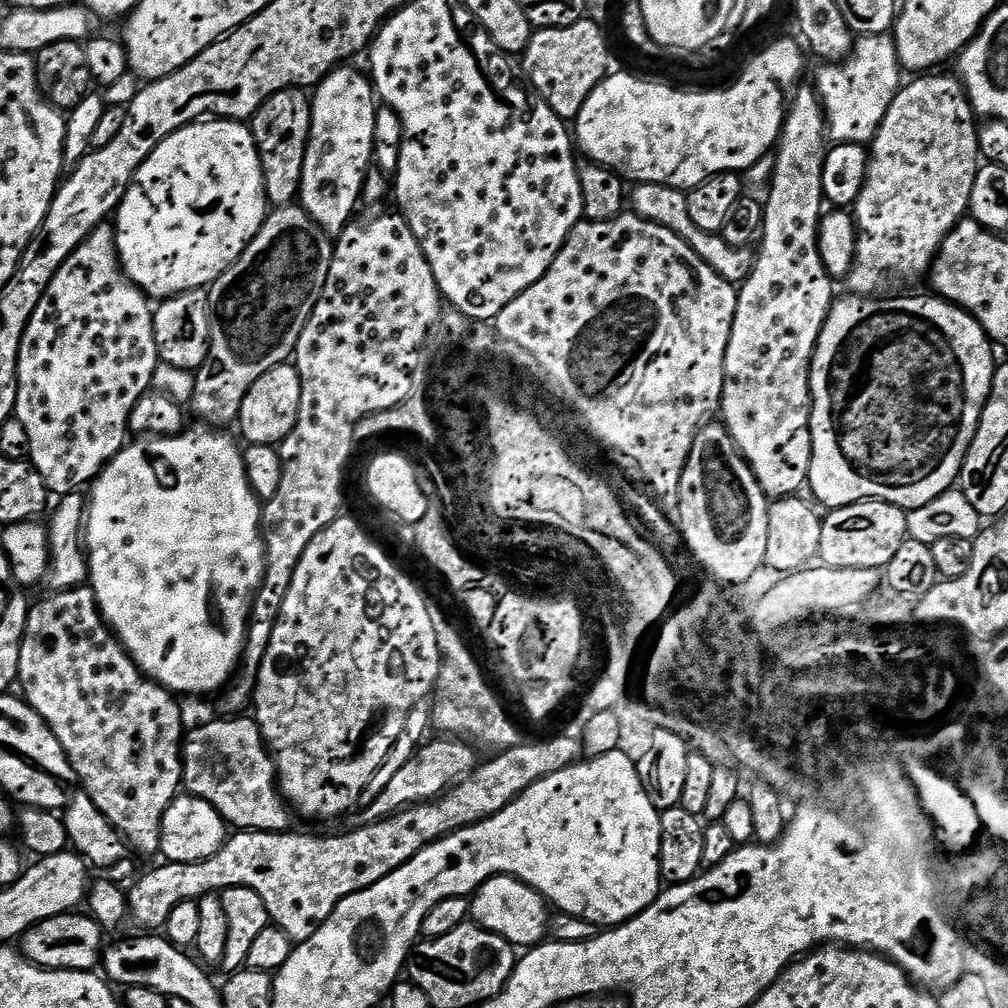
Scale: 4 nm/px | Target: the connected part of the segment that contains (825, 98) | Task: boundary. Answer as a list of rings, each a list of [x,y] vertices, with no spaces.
[[[891,35],[860,36],[847,60],[828,62],[816,76],[814,87],[828,117],[827,133],[841,144],[867,145],[876,136],[890,102],[900,93],[902,65]]]

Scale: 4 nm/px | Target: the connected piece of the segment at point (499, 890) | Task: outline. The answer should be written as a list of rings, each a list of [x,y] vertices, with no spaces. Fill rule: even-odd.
[[[491,876],[491,878],[489,878],[488,881],[486,881],[476,892],[473,892],[470,897],[471,919],[475,921],[475,923],[479,924],[481,928],[485,928],[486,930],[490,930],[494,934],[498,934],[502,938],[506,938],[509,944],[515,946],[520,950],[535,948],[537,944],[545,943],[546,937],[550,932],[550,915],[548,916],[548,912],[550,913],[550,905],[548,901],[545,900],[539,892],[535,892],[526,882],[522,882],[520,879],[518,879],[517,876]]]

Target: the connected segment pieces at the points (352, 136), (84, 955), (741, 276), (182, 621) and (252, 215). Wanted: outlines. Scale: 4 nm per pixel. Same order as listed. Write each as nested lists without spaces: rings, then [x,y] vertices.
[[[352,67],[336,68],[323,82],[316,85],[312,96],[312,125],[306,146],[306,162],[302,166],[299,203],[308,211],[310,218],[318,222],[323,232],[329,234],[339,234],[353,219],[352,211],[355,210],[356,203],[361,203],[364,195],[364,178],[374,164],[374,122],[378,97],[371,79]]]
[[[79,911],[67,912],[61,916],[46,918],[46,922],[41,924],[35,924],[20,937],[19,951],[31,964],[37,964],[40,968],[51,968],[54,972],[93,971],[102,960],[102,949],[106,944],[105,933],[91,915],[80,915]]]
[[[636,184],[633,189],[633,192],[632,189],[630,192],[631,211],[658,226],[666,226],[666,230],[674,230],[674,234],[678,234],[678,238],[686,241],[694,250],[694,254],[698,254],[698,258],[702,258],[702,262],[706,262],[706,266],[710,266],[710,270],[714,270],[722,278],[726,278],[726,282],[739,286],[752,273],[756,252],[751,247],[730,246],[730,242],[726,242],[723,236],[717,233],[698,230],[698,226],[694,226],[690,214],[686,210],[688,198],[681,189],[661,184]]]
[[[212,426],[199,427],[185,427],[177,436],[136,438],[125,444],[123,450],[103,468],[90,485],[84,530],[90,587],[96,595],[105,622],[145,676],[181,697],[208,696],[216,691],[219,693],[227,689],[235,677],[244,658],[244,644],[248,641],[252,605],[260,590],[260,583],[264,580],[264,568],[268,565],[268,553],[264,550],[262,539],[262,501],[250,486],[250,478],[246,478],[246,462],[241,445],[236,445],[235,435],[232,437],[224,433],[227,431],[217,430]]]
[[[205,118],[197,123],[188,124],[182,130],[170,134],[146,162],[136,171],[136,177],[128,192],[124,195],[124,201],[114,213],[114,227],[117,233],[117,244],[120,250],[120,265],[133,284],[142,289],[144,295],[153,301],[169,300],[171,296],[177,296],[183,292],[189,292],[195,288],[207,289],[242,255],[246,246],[260,233],[260,228],[268,218],[270,205],[268,195],[264,189],[264,171],[258,154],[258,146],[254,142],[254,134],[247,123],[239,120],[221,120],[219,118]]]

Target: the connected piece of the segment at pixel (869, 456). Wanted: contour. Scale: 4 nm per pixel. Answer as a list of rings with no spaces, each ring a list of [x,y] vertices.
[[[844,294],[844,297],[837,299],[833,303],[830,314],[826,318],[826,322],[820,331],[820,337],[816,343],[816,349],[812,355],[812,373],[810,374],[810,390],[812,391],[812,461],[810,462],[810,474],[808,475],[807,487],[812,488],[812,492],[825,504],[825,509],[845,508],[851,504],[857,504],[863,500],[884,500],[887,504],[893,504],[905,510],[911,510],[918,506],[926,506],[926,502],[934,502],[934,498],[938,498],[943,492],[953,491],[954,485],[960,479],[960,471],[962,470],[962,462],[966,458],[966,454],[970,450],[970,442],[974,442],[974,434],[978,430],[978,422],[984,413],[984,407],[988,401],[988,395],[992,393],[992,379],[998,367],[998,360],[992,357],[994,345],[988,336],[982,330],[982,326],[963,308],[959,308],[957,304],[951,304],[949,300],[941,300],[935,294],[927,294],[928,296],[900,296],[897,300],[884,300],[888,298],[869,298],[867,296],[853,296]]]

